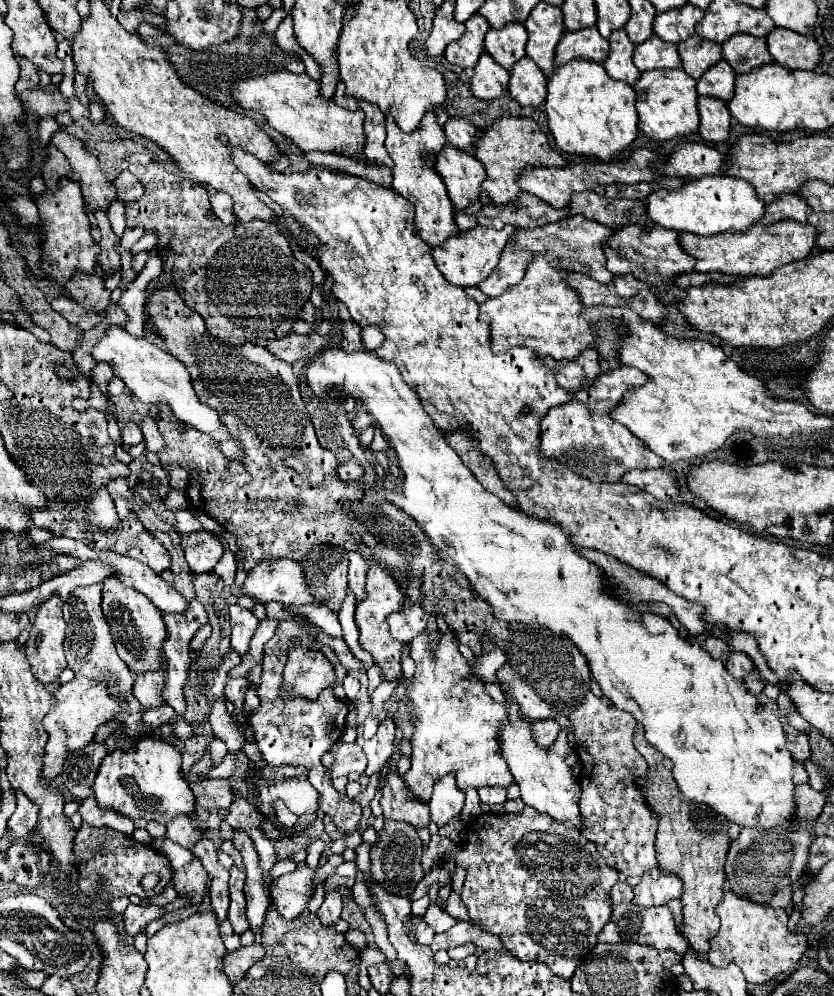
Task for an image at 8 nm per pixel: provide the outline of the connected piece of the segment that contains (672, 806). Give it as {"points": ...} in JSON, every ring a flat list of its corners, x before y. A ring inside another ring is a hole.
{"points":[[641,728,635,730,633,744,647,762,647,774,639,780,641,786,637,788,643,792,645,804,655,812,659,820,659,828,657,828,659,870,663,874,675,874,683,882,681,936,691,944,691,948,695,948,695,952,707,954,709,940,719,930,719,918,715,914,715,908,723,898,723,884,725,884,723,864,729,848,729,836,727,836,729,822,723,820,721,816,715,816,715,812,691,810,693,806,699,806,699,804,689,802,679,792,671,776,671,760,667,760,645,740]]}

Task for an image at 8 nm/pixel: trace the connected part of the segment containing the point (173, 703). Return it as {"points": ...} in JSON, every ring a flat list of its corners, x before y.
{"points":[[193,600,189,608,183,613,162,613,163,620,167,624,167,644,165,644,165,658,167,658,167,686,163,692,165,702,175,710,175,716,183,716,183,712,187,710,187,702,185,702,185,686,187,686,187,678,189,678,189,666,191,666,191,658,189,658,189,642,195,636,195,632,203,625,207,624,208,617,204,606,197,600]]}

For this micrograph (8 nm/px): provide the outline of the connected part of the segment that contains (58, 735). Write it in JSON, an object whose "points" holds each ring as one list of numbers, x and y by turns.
{"points":[[85,676,73,678,73,682,63,684,59,690,55,690,55,700,57,700,57,706,51,708,43,718,43,728,47,730,49,740,45,746,41,776,47,782,53,782,63,772,63,762,71,752,81,750,85,744,93,740,93,732,97,730,99,724,109,722,123,710,123,700,111,698,105,684,99,684]]}

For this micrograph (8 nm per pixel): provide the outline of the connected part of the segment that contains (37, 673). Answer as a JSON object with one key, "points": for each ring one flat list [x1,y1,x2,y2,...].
{"points":[[51,598,39,606,37,618,31,628,31,636,25,642,31,672,39,682,51,684,67,666,63,654,63,640,65,640,63,600]]}

